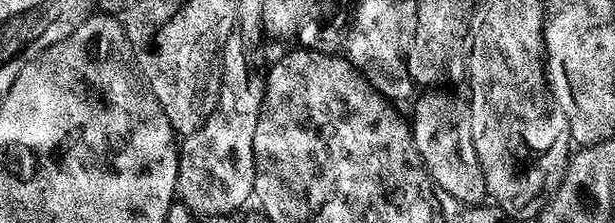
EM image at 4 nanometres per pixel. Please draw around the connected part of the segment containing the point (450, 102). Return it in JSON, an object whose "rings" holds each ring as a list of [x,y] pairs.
{"rings":[[[444,88],[429,89],[432,90],[429,94],[420,94],[415,99],[416,107],[410,113],[414,144],[435,189],[441,195],[449,194],[456,202],[464,202],[465,207],[474,207],[485,201],[488,189],[478,164],[478,152],[474,152],[474,132],[470,128],[472,112],[465,99],[463,102],[440,89]]]}

